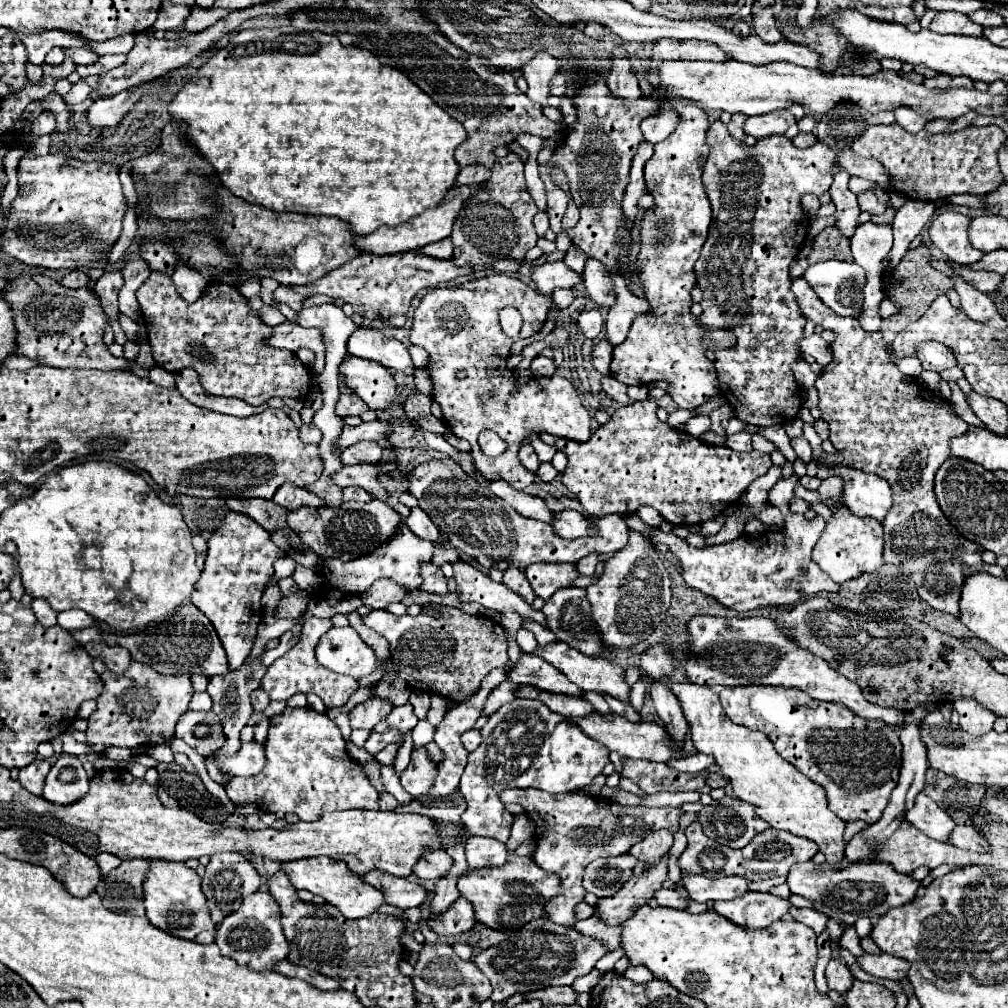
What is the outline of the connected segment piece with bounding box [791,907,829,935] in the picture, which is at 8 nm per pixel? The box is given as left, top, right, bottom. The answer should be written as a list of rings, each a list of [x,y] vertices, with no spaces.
[[[791,907],[791,915],[793,915],[795,921],[801,921],[807,927],[811,927],[817,935],[825,929],[827,919],[829,919],[829,917],[825,917],[823,913],[815,911],[815,909],[797,909],[797,907]]]

